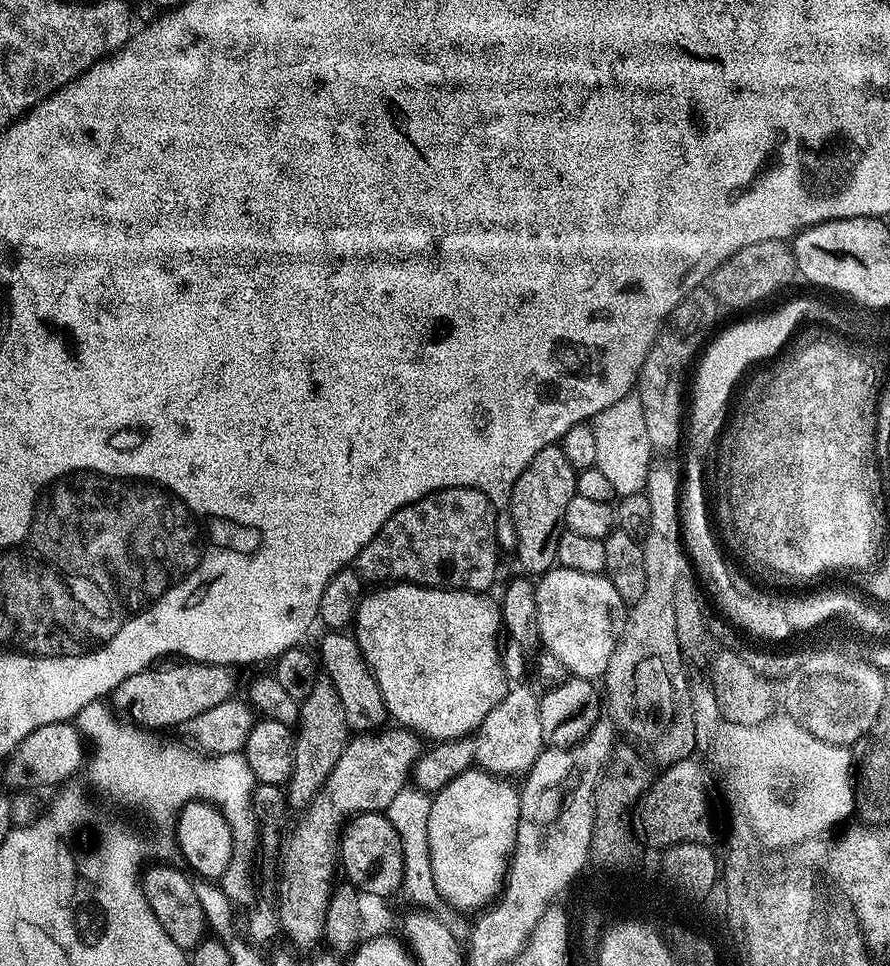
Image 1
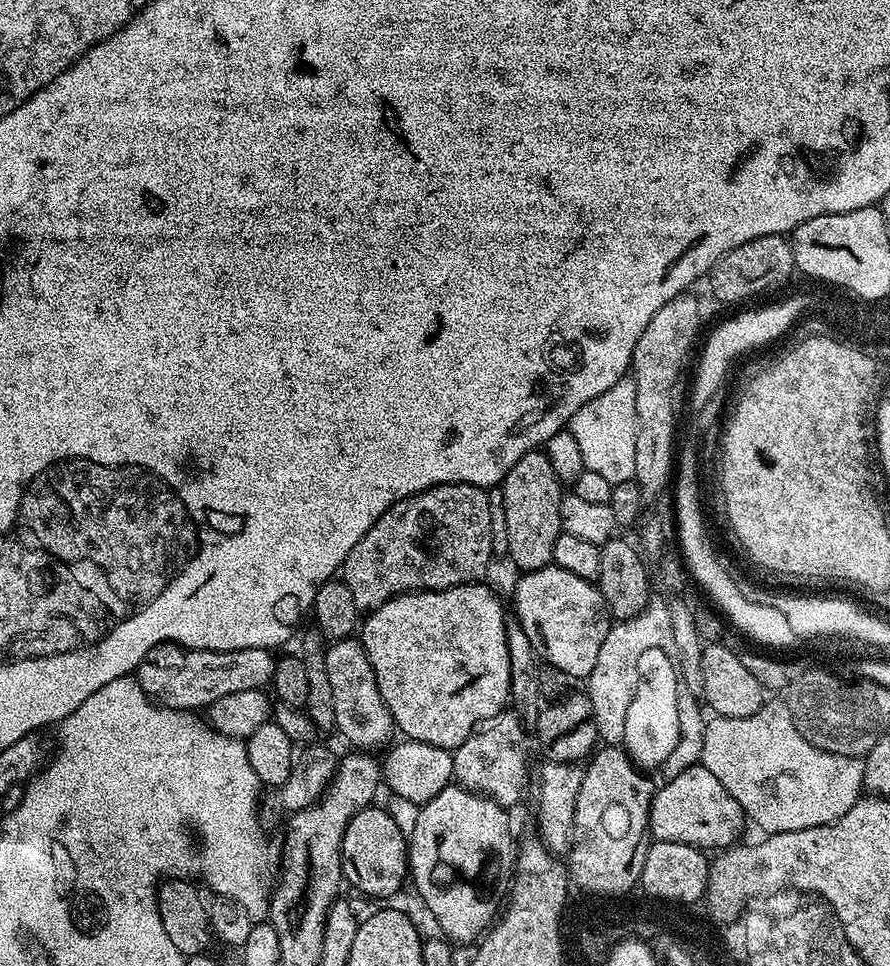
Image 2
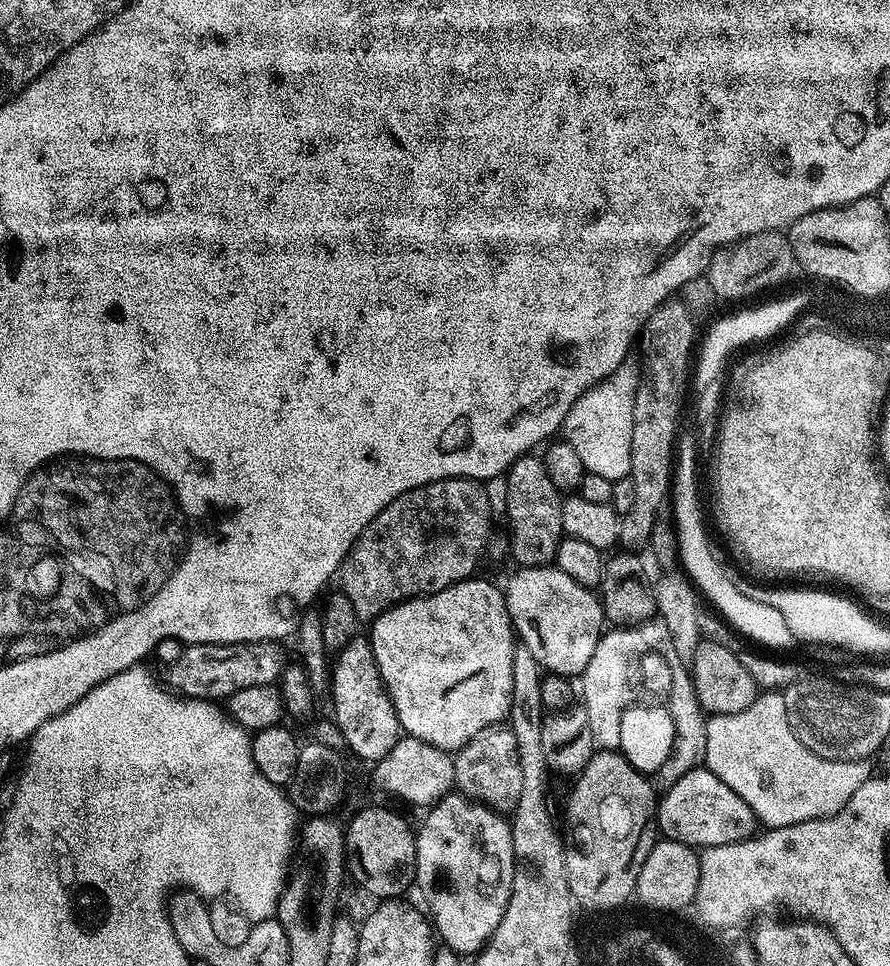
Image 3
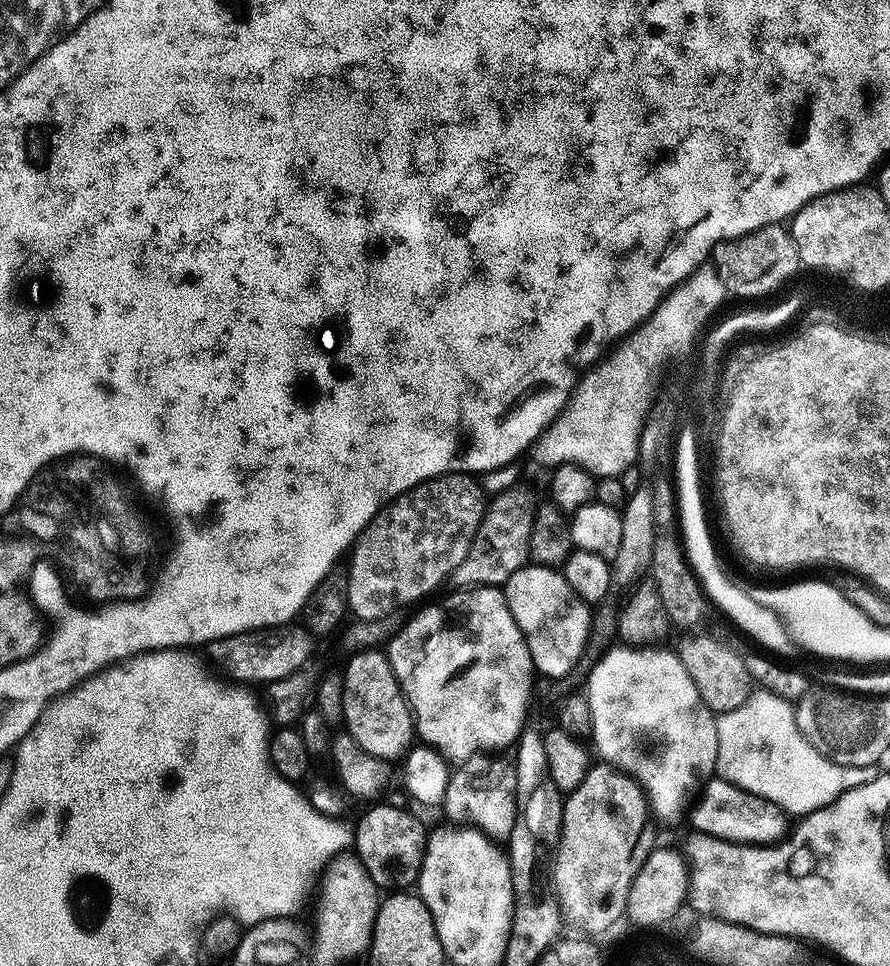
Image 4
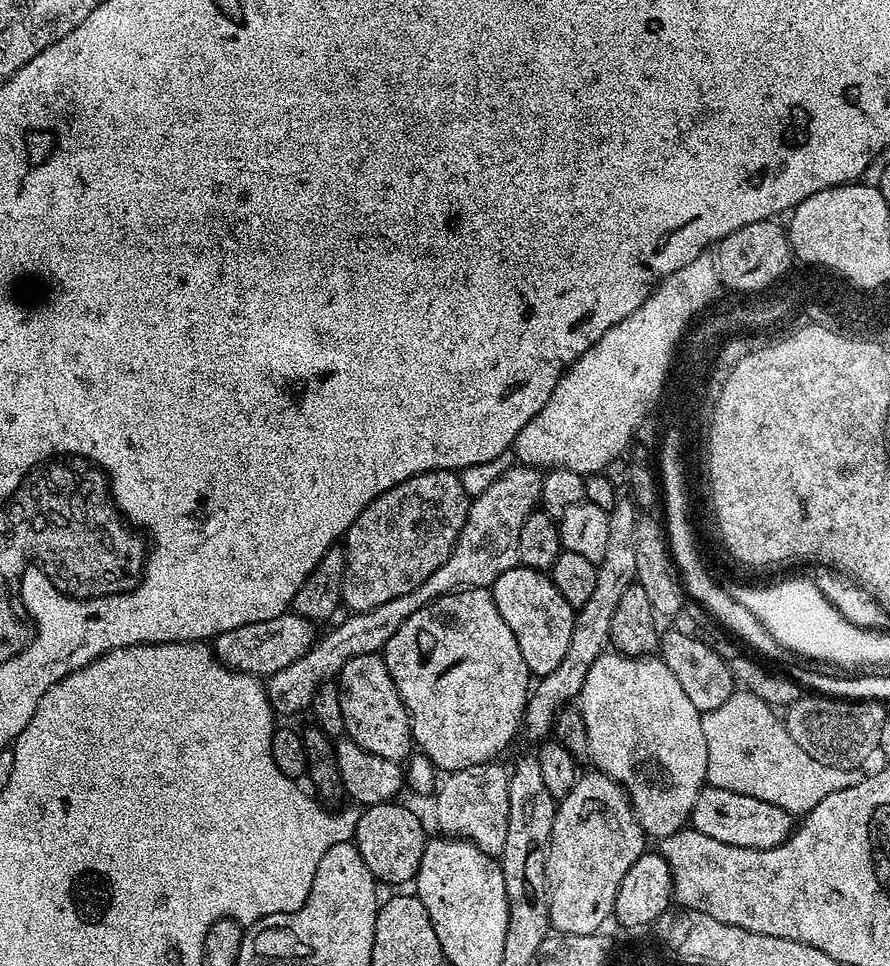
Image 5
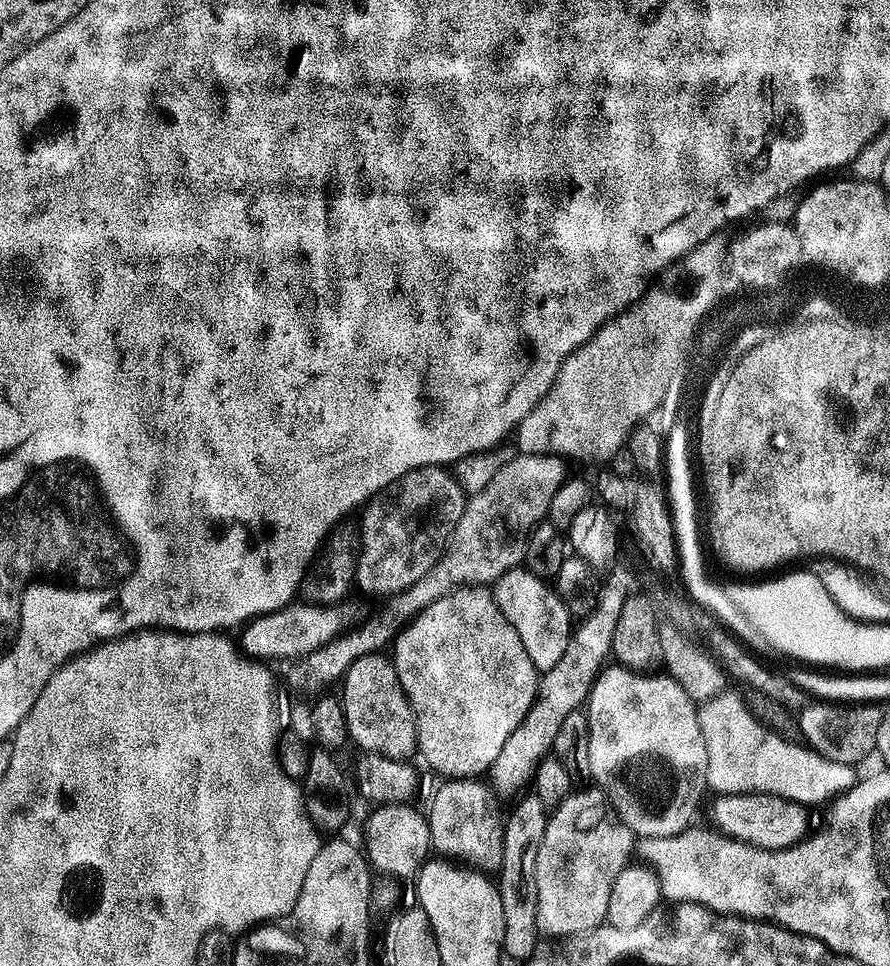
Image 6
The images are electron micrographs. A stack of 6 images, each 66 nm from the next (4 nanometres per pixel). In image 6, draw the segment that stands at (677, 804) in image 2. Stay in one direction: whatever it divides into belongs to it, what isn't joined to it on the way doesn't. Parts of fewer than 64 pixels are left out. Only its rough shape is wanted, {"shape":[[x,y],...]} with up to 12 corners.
{"shape":[[761,792],[715,797],[726,836],[790,848],[809,835],[809,809]]}

